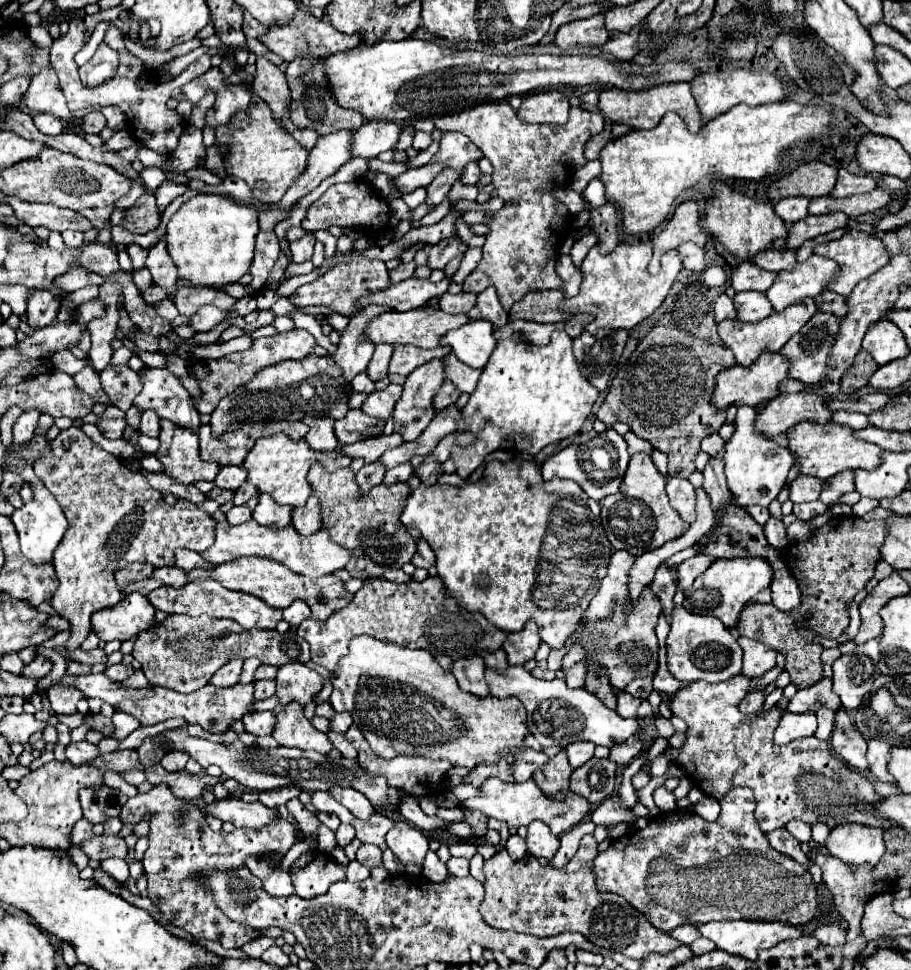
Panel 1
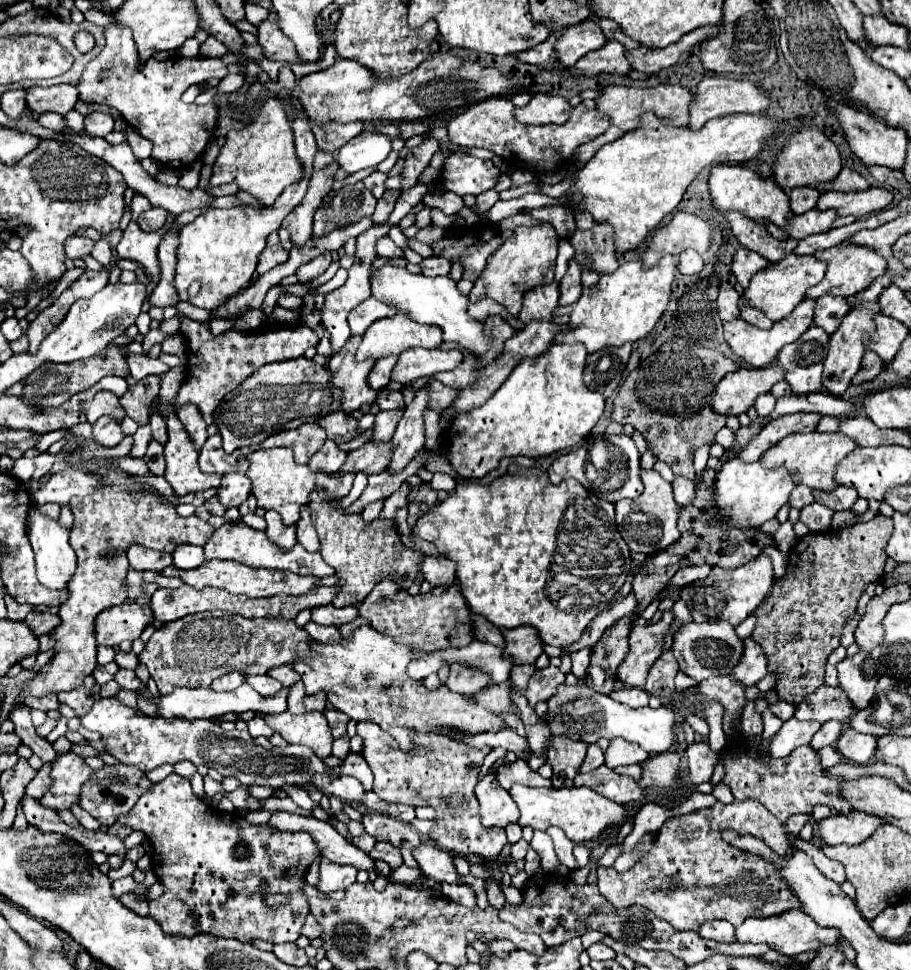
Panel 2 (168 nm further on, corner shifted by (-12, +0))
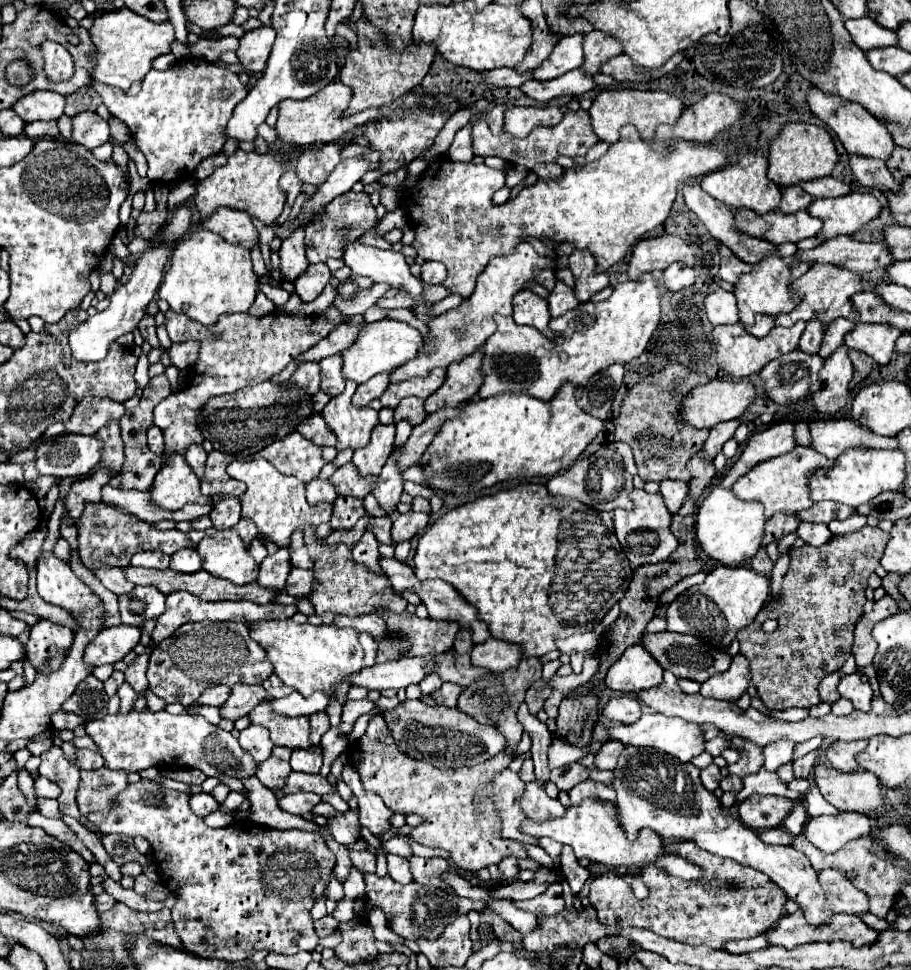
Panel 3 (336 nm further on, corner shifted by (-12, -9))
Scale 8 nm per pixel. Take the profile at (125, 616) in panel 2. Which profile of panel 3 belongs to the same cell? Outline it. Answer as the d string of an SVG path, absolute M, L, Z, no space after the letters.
M116 626L102 628L98 636L86 646L84 660L86 664L104 666L122 660L140 640L140 628L136 626Z

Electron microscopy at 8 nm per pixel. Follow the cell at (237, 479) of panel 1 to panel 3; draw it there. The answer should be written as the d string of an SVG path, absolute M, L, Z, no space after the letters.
M222 498L214 504L210 512L210 520L216 530L232 528L240 520L240 500L238 498Z

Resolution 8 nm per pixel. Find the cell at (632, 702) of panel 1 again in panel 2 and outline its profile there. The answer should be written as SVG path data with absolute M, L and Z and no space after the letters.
M620 689L620 691L614 691L610 695L614 701L620 701L632 709L640 709L640 707L646 707L648 705L648 693L644 689Z

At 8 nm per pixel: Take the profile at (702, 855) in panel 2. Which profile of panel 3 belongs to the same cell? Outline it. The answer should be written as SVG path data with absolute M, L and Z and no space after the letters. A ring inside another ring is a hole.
M676 842L668 848L698 864L706 872L706 876L698 882L686 882L682 878L668 876L656 866L646 866L642 870L642 878L650 894L646 900L636 900L622 876L614 872L602 874L590 884L588 894L602 924L616 928L648 928L658 936L686 944L692 940L694 932L694 944L706 944L720 950L728 940L752 938L780 920L786 904L786 894L776 884L770 884L770 878L766 878L762 872L742 868L740 864L734 864L734 860L714 856L698 848L694 842ZM728 882L736 882L738 888L728 888Z

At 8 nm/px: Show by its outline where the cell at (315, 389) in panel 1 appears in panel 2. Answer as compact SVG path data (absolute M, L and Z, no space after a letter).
M306 357L260 367L238 389L226 395L214 411L214 423L224 439L224 451L234 453L246 445L258 445L278 431L296 429L340 409L342 391L328 387L330 379L332 373L324 365L318 365Z

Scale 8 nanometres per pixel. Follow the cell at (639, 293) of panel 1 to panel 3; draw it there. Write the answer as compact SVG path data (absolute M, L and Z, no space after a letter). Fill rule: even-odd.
M642 274L638 280L628 280L624 284L618 284L614 288L614 294L608 300L584 302L584 304L578 304L578 308L562 314L560 318L552 318L554 338L544 338L540 334L534 338L528 338L526 328L518 326L512 318L494 316L494 320L498 324L498 330L482 346L484 380L480 386L480 398L490 398L490 396L496 396L498 392L526 392L528 396L548 402L554 398L554 394L562 384L570 382L574 386L586 386L594 374L606 370L616 362L626 364L638 358L646 350L648 340L652 338L652 332L660 322L660 288L658 288L658 282L654 280L654 274ZM532 352L542 352L542 354L532 354ZM562 354L566 354L566 360L560 358Z

